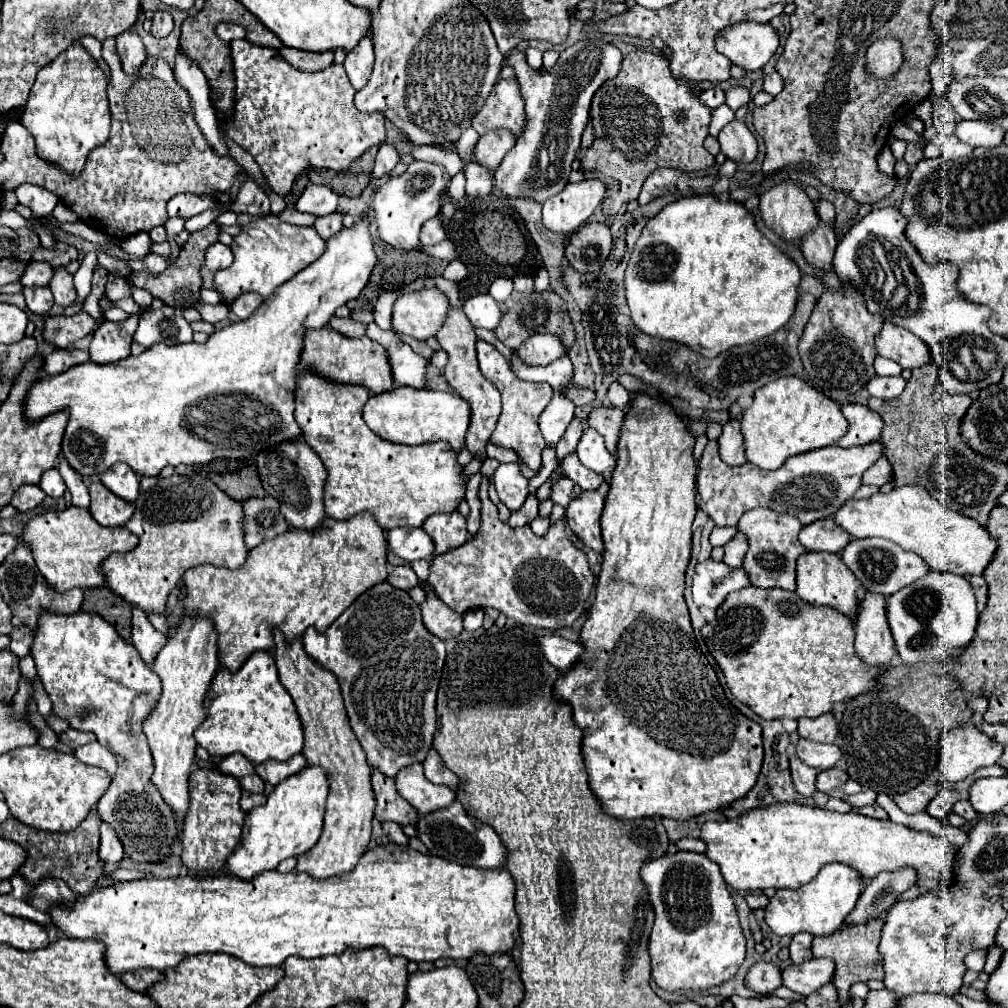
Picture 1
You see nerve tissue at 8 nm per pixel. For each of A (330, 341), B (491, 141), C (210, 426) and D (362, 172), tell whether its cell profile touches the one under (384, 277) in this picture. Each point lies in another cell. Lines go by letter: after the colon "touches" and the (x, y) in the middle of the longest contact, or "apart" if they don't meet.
A: apart
B: apart
C: touches (369, 277)
D: apart

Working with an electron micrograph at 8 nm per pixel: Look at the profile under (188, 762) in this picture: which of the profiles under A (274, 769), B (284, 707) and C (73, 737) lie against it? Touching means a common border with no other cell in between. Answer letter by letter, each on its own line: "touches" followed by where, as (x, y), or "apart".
A: apart
B: touches (205, 706)
C: apart

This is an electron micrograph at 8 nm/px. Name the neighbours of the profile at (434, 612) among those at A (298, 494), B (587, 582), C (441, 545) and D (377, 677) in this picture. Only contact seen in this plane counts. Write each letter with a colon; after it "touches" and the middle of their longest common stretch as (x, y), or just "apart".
A: apart
B: touches (440, 600)
C: apart
D: touches (426, 627)

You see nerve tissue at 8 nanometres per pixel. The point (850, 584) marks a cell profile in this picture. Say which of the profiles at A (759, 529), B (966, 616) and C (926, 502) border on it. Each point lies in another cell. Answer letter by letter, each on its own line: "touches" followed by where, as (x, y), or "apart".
A: touches (795, 569)
B: apart
C: apart

